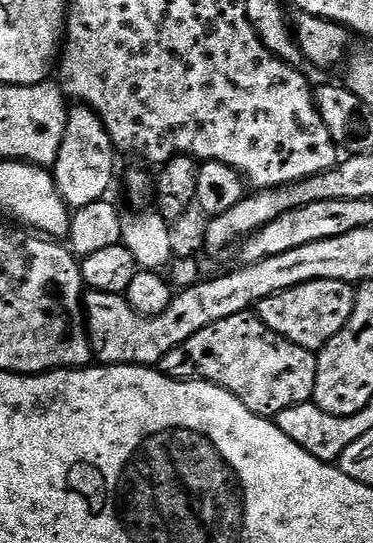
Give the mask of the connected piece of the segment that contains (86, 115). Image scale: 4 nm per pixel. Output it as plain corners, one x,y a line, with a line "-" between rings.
82,104
72,105
67,112
65,136
53,167
55,183
68,207
78,208
108,197
107,189
115,178
115,157
115,145
97,112

